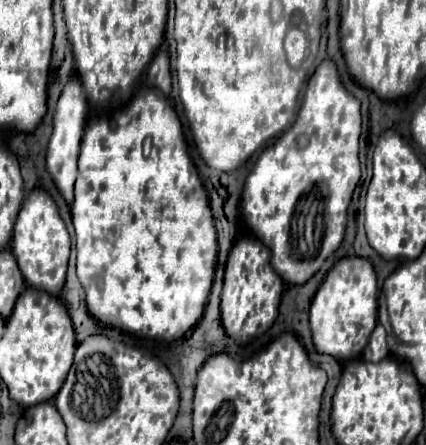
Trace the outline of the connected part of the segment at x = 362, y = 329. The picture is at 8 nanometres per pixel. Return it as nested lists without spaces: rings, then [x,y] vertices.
[[[342,257],[326,273],[310,305],[310,329],[316,351],[328,353],[338,361],[356,359],[362,355],[368,335],[376,325],[378,313],[378,283],[376,273],[366,257]]]

